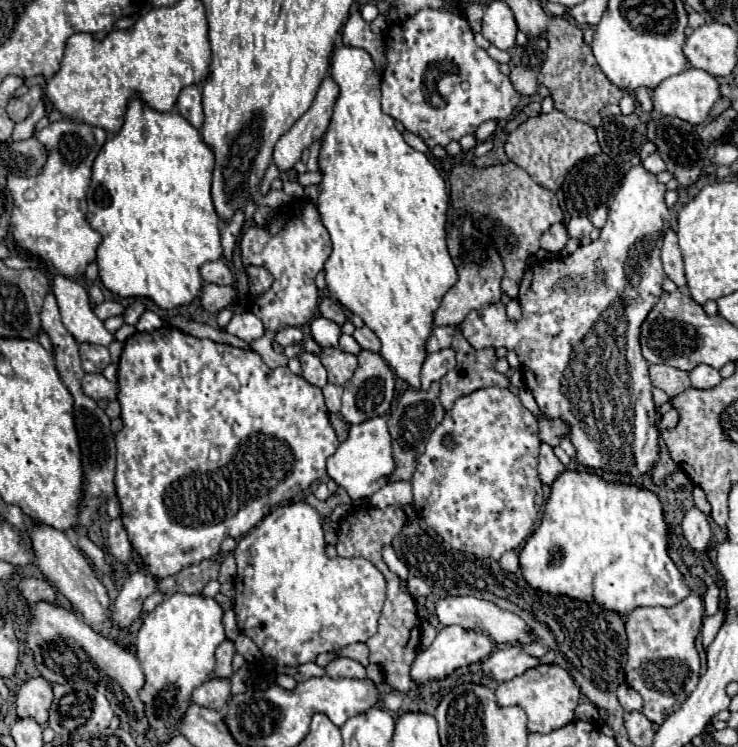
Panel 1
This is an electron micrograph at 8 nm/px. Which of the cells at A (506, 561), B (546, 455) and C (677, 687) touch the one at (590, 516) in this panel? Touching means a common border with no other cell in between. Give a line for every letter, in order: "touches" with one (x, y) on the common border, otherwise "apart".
A: touches (519, 562)
B: touches (557, 476)
C: touches (658, 605)

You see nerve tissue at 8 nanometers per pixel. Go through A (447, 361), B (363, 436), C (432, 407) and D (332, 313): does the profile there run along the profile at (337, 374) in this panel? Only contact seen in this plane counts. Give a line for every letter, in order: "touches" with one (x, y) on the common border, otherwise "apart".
A: apart
B: apart
C: apart
D: apart

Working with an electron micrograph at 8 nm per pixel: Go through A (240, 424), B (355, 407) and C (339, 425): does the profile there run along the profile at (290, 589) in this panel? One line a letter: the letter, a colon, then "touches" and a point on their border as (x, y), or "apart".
A: touches (266, 515)
B: apart
C: apart

